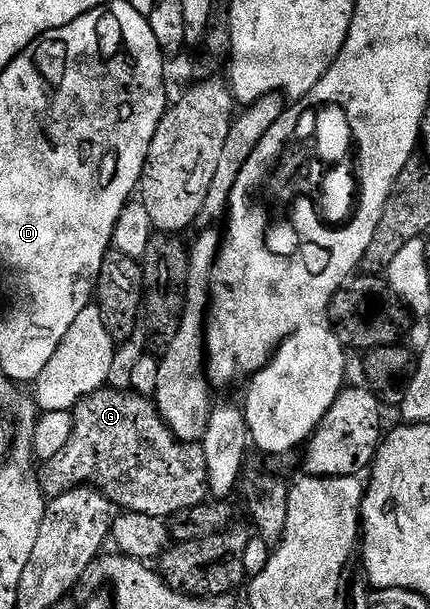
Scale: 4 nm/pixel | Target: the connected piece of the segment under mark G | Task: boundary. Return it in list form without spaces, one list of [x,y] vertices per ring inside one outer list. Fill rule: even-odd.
[[[102,388],[89,394],[79,405],[74,406],[73,431],[64,454],[59,459],[65,474],[40,475],[41,492],[46,499],[57,498],[64,490],[86,484],[106,493],[114,507],[130,514],[146,514],[166,520],[175,512],[201,506],[210,493],[207,476],[207,456],[199,444],[179,442],[161,418],[156,401],[130,391]]]

